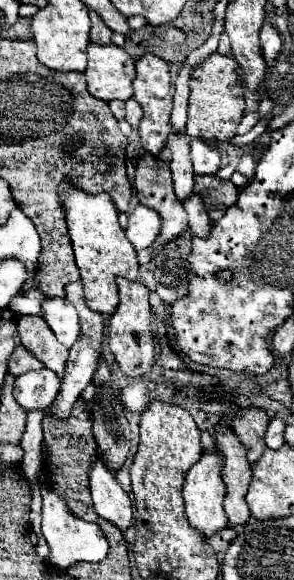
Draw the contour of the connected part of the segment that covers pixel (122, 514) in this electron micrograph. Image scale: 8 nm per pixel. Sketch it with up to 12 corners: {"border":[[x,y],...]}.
{"border":[[100,460],[92,466],[94,510],[118,530],[132,524],[132,502]]}

